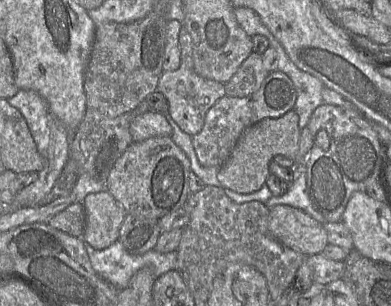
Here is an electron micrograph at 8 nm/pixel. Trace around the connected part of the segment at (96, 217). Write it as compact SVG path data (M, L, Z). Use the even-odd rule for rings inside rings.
M107 191L89 194L82 202L86 221L84 243L95 250L104 250L119 239L125 211Z

